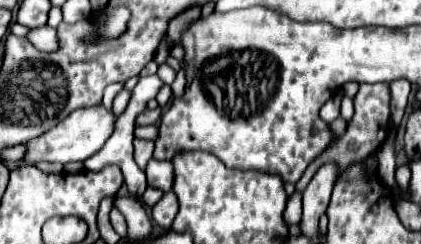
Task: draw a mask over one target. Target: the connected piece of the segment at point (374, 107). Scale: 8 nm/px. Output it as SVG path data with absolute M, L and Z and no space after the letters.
M361 84L359 92L355 96L355 114L347 124L347 130L343 136L335 138L305 170L305 174L301 176L301 180L297 182L297 190L305 190L309 180L313 178L313 174L319 170L321 164L325 162L337 162L339 170L343 172L343 168L347 168L353 162L359 162L367 156L371 156L385 140L387 134L387 126L389 126L389 84Z

